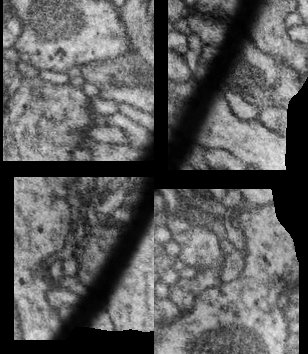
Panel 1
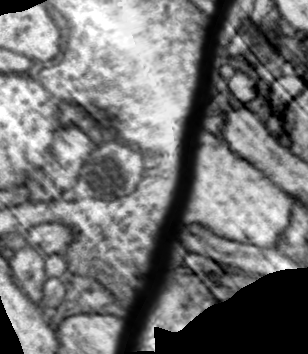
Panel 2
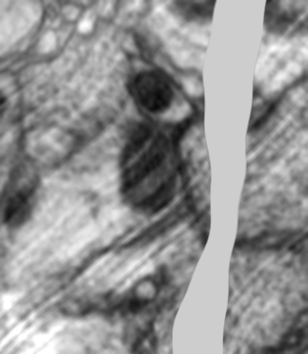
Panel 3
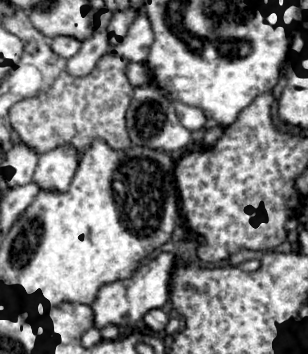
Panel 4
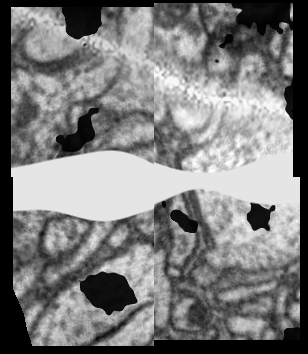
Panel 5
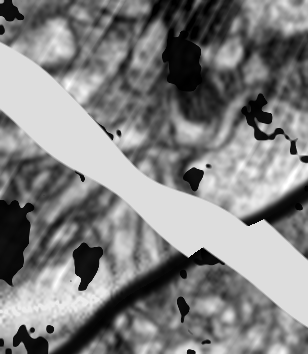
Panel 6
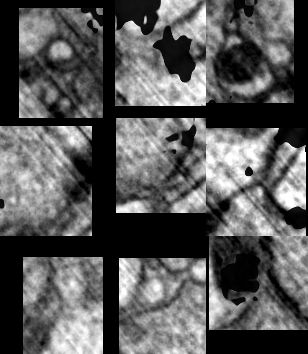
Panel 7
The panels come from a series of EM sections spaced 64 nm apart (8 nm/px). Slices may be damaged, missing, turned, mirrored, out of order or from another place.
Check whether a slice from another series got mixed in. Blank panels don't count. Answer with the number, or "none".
1

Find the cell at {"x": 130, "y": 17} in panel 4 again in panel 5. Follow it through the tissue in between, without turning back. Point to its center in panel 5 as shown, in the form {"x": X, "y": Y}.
{"x": 138, "y": 17}

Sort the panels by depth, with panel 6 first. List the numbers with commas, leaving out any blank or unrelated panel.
6, 5, 2, 7, 3, 4

